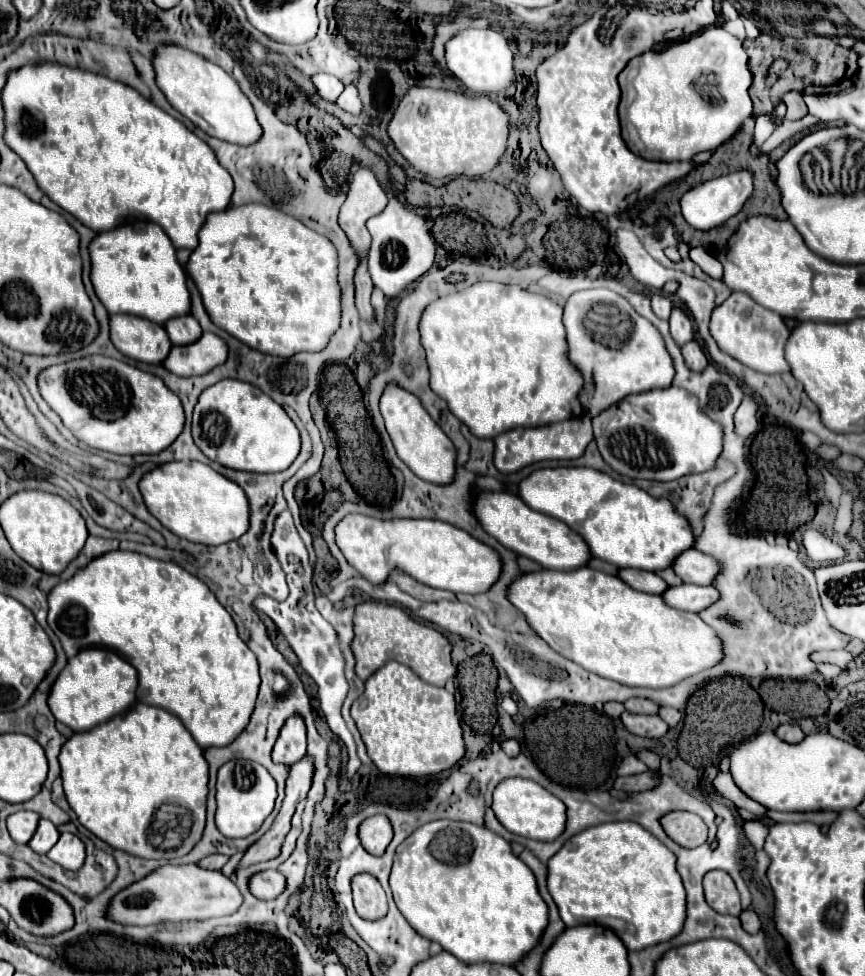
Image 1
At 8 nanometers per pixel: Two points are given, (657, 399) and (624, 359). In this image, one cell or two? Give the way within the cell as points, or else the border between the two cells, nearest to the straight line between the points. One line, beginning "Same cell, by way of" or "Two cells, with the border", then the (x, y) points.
Two cells, with the border (592, 417), (608, 411), (612, 405), (615, 405), (627, 396), (649, 390), (669, 388), (672, 385)

